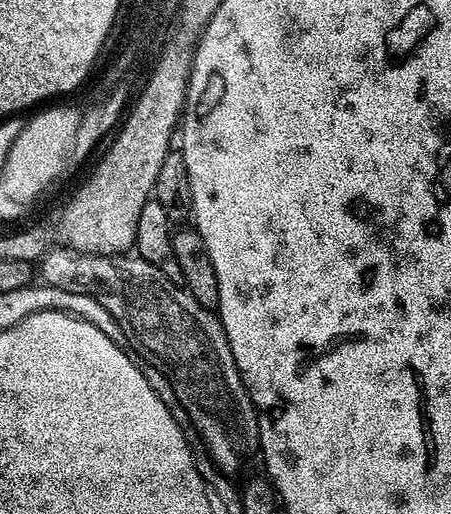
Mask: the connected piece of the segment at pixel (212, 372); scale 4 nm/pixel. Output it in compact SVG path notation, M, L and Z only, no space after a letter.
M52 247L38 262L38 281L41 285L58 287L71 293L88 293L99 297L102 307L114 315L118 327L124 333L124 341L132 344L132 353L142 355L155 363L176 396L176 404L182 406L188 416L188 425L196 428L200 441L204 444L203 452L212 458L213 465L221 473L235 474L240 460L254 454L260 447L260 432L256 408L240 378L230 343L224 334L219 316L213 310L202 307L187 289L175 285L158 267L146 263L139 255L121 255L103 257L98 254L76 253L65 247Z

